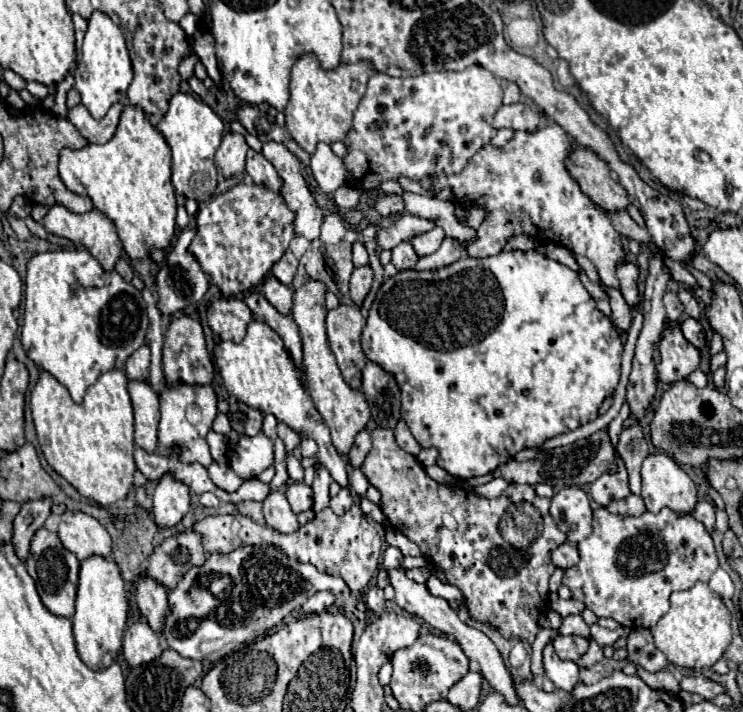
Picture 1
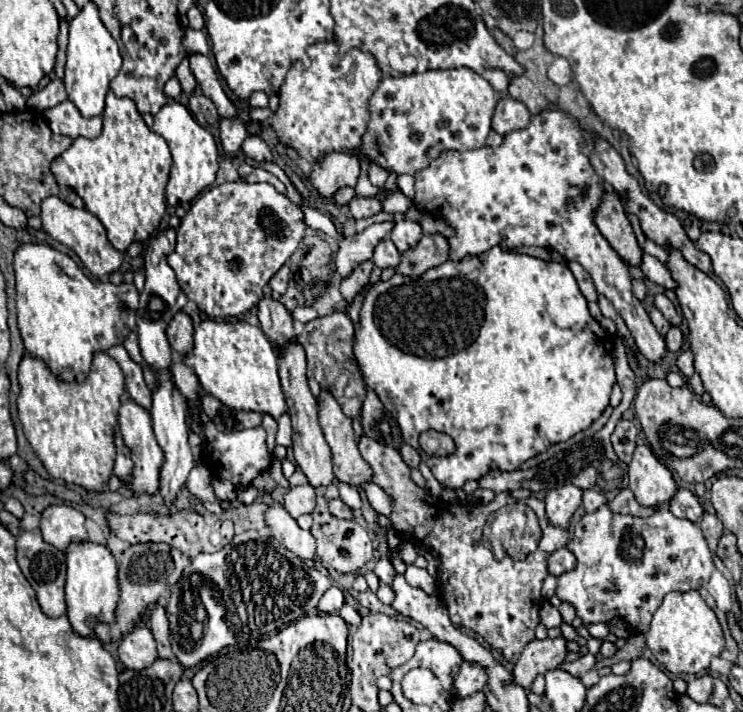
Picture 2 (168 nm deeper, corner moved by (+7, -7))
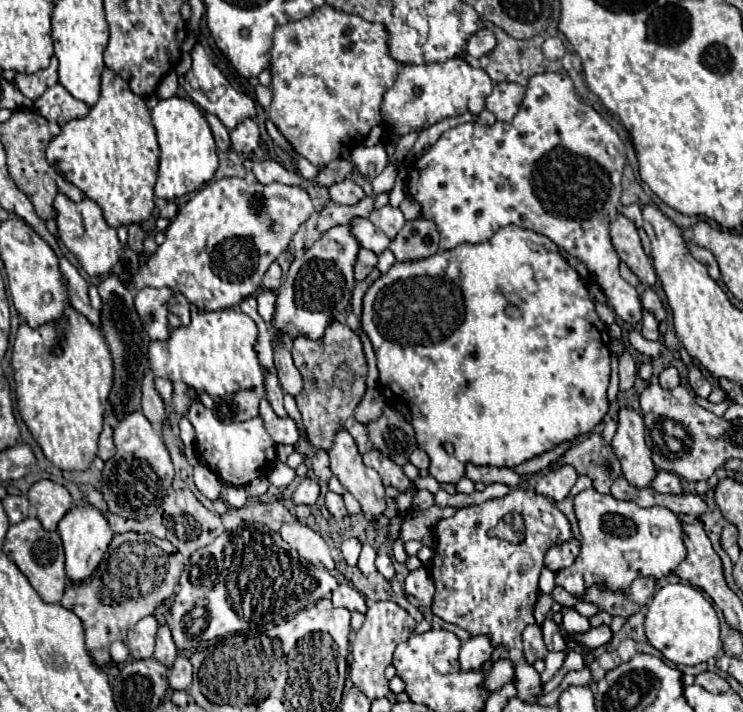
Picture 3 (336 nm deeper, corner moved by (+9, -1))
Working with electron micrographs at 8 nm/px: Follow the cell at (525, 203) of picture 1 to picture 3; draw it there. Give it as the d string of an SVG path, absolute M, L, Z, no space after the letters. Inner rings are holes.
M541 73L541 75L533 75L529 79L525 99L519 105L519 111L517 111L517 115L511 121L495 121L493 125L483 125L479 121L471 121L471 123L463 123L463 125L457 125L457 127L445 131L437 139L435 145L431 145L419 159L415 159L409 165L409 171L407 171L407 191L409 191L409 197L415 199L421 205L421 217L427 219L427 221L433 221L437 225L439 235L441 235L441 243L439 243L441 249L453 249L453 247L457 247L461 243L483 243L483 241L491 239L501 227L507 227L507 225L519 225L523 229L531 229L535 233L547 235L561 249L565 249L567 253L575 255L581 263L585 263L589 275L593 275L593 279L599 283L599 287L607 295L609 305L613 305L617 315L623 321L627 321L629 325L635 325L641 319L641 311L643 311L641 301L639 301L639 293L637 293L635 287L631 287L619 275L619 255L617 255L617 251L615 251L615 247L611 243L611 235L609 235L609 223L617 217L617 207L621 205L619 197L621 197L623 165L625 165L625 147L623 147L619 135L615 133L615 129L607 123L607 119L601 113L597 113L589 103L579 99L579 95L577 95L577 91L573 87L571 77L567 77L563 73Z

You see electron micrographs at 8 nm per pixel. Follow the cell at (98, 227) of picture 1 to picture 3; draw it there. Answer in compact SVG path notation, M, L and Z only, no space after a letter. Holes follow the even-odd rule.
M59 193L55 197L55 209L57 209L55 221L59 227L59 239L65 243L65 247L77 257L77 261L89 275L107 275L119 261L123 245L117 239L117 229L107 225L101 207L93 199L85 197L83 201L73 203L67 195Z

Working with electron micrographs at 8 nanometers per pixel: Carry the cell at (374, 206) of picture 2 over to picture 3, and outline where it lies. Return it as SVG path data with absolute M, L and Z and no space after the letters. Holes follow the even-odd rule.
M343 179L339 183L333 183L327 187L329 189L329 195L335 203L341 203L341 205L355 205L359 199L365 197L363 189L353 181L353 179Z

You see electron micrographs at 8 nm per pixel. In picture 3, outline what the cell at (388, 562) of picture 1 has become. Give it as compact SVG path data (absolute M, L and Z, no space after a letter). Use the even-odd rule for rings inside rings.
M379 555L377 557L377 569L379 573L385 577L385 579L393 579L395 577L395 569L393 569L393 563L387 555Z

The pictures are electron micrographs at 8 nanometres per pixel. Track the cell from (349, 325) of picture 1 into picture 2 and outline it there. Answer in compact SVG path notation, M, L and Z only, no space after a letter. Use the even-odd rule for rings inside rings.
M335 311L327 317L309 321L297 341L307 353L307 379L313 395L319 395L321 389L329 389L339 401L343 413L347 417L357 417L365 399L365 383L359 365L353 357L353 323L349 315Z

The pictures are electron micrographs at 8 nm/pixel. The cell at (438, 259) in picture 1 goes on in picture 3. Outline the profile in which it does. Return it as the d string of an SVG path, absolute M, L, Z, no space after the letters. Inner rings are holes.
M417 217L407 221L397 237L391 241L389 249L397 261L415 261L425 259L437 253L439 249L439 231L433 221Z

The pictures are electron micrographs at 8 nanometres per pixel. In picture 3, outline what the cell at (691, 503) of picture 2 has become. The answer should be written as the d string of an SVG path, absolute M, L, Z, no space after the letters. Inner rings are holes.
M657 471L653 481L651 481L651 487L659 493L673 493L673 495L683 493L679 477L675 473L669 473L669 471Z

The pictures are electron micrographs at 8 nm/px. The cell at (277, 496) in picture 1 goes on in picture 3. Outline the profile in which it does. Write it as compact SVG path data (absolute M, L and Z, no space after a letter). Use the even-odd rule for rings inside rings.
M291 523L291 525L283 525L279 533L303 559L313 563L315 567L325 567L329 571L335 569L335 561L331 557L331 549L327 541L311 527L303 523Z

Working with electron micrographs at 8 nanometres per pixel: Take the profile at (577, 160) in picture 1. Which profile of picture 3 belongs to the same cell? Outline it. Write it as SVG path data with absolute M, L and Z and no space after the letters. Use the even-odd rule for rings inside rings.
M619 215L615 223L611 223L611 239L621 257L629 265L629 269L639 277L639 281L647 287L657 283L657 273L651 265L651 259L645 255L637 227L627 217Z

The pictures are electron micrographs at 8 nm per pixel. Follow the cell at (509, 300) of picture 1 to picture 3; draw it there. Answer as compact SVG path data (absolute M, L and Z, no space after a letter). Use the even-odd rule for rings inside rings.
M507 225L499 229L489 241L479 245L459 245L455 249L435 253L435 257L425 257L423 261L395 263L385 275L381 275L365 293L361 327L369 335L379 367L379 389L385 401L395 407L415 429L417 443L427 451L431 459L429 475L439 483L457 483L465 475L465 463L475 465L495 465L495 467L515 467L529 461L545 451L555 449L565 441L573 441L579 435L589 433L607 413L607 385L609 385L609 335L607 325L595 313L595 303L589 299L587 287L583 285L579 273L569 267L569 263L559 253L559 247L541 233L521 229L517 225ZM451 443L455 447L453 455L447 455L443 445Z

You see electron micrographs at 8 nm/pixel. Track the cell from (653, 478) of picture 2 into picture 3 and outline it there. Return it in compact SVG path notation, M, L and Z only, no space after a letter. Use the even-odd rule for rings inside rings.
M631 407L619 409L619 427L611 447L619 457L623 477L635 487L647 487L655 475L655 465L645 445L643 417Z

